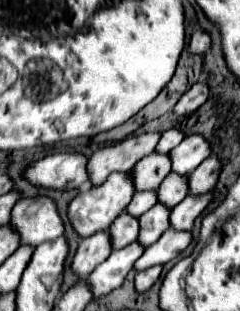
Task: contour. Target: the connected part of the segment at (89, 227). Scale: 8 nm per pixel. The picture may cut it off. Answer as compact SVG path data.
M115 172L115 174L111 174L103 184L91 186L89 190L77 194L77 196L71 200L69 208L67 208L67 216L69 216L69 222L71 222L73 230L75 230L81 238L87 238L87 236L91 236L91 234L95 234L95 232L101 232L101 230L109 230L111 222L113 222L121 212L125 212L127 204L129 204L131 198L133 198L133 192L135 192L135 188L131 186L129 174Z

